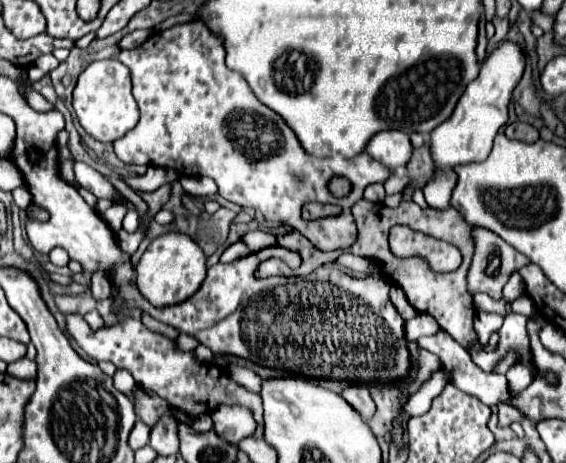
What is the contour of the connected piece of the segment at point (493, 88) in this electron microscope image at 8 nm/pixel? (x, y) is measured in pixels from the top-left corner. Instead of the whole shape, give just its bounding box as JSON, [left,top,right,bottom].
[424,41,524,209]

